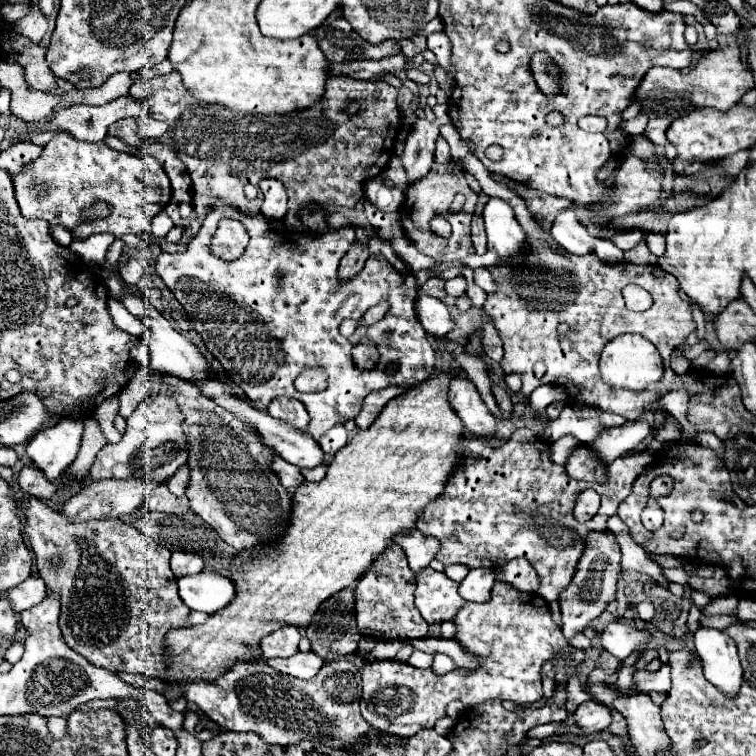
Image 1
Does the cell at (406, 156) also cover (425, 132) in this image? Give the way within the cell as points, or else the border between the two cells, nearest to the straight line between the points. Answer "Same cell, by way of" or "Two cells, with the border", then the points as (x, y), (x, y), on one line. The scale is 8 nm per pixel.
Same cell, by way of (417, 136)

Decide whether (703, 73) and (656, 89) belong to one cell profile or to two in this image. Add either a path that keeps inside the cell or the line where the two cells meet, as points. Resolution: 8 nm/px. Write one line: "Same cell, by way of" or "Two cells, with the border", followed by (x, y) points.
Same cell, by way of (669, 84)

